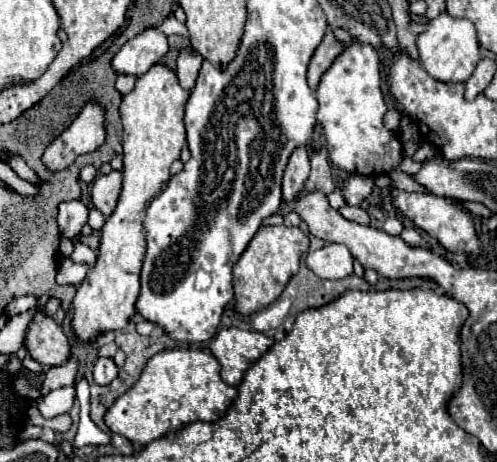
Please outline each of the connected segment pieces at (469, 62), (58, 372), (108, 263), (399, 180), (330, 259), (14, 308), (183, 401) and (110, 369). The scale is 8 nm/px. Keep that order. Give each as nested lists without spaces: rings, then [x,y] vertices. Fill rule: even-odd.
[[[440,13],[436,19],[430,21],[426,33],[418,37],[418,51],[422,67],[438,81],[466,81],[472,73],[476,63],[480,61],[480,45],[476,37],[476,27],[470,19],[452,17],[450,13]]]
[[[76,359],[68,361],[68,363],[60,365],[60,367],[50,367],[46,371],[46,379],[44,379],[44,385],[42,385],[42,395],[46,395],[52,389],[64,387],[64,385],[74,385],[78,367],[80,367],[80,363]]]
[[[160,63],[138,77],[136,87],[122,97],[120,119],[124,127],[124,187],[114,213],[106,219],[102,229],[98,261],[90,267],[72,301],[72,327],[80,339],[92,339],[100,333],[122,329],[136,313],[134,305],[140,295],[140,267],[146,253],[142,221],[148,201],[168,183],[170,165],[180,159],[180,151],[186,143],[184,107],[188,97],[190,93],[178,85],[176,73]]]
[[[396,169],[394,173],[390,173],[390,179],[392,179],[392,185],[402,189],[402,191],[410,191],[410,193],[426,193],[426,187],[416,183],[410,175],[402,173],[400,169]]]
[[[324,245],[308,253],[306,265],[322,279],[342,279],[352,273],[352,255],[344,245]]]
[[[26,295],[26,297],[18,297],[18,299],[14,299],[14,301],[6,307],[4,315],[10,319],[10,317],[16,317],[16,315],[20,315],[20,313],[26,313],[30,307],[36,305],[36,301],[38,301],[38,299],[30,297],[30,295]]]
[[[170,349],[154,355],[154,359],[146,363],[138,383],[114,401],[104,415],[104,421],[112,433],[118,433],[132,443],[148,445],[194,421],[216,421],[224,417],[236,395],[238,389],[222,381],[220,363],[210,351]]]
[[[98,359],[94,365],[94,383],[110,385],[112,379],[118,377],[118,367],[112,359]]]

